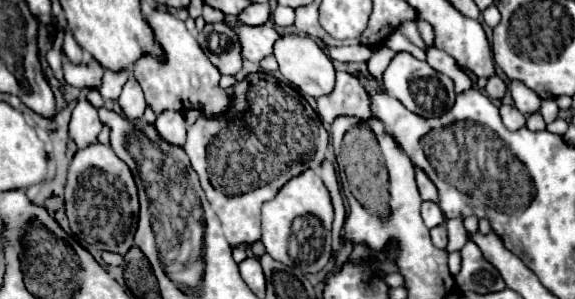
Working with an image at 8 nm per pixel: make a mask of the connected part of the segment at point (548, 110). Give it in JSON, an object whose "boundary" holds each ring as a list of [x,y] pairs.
{"boundary":[[[543,100],[541,102],[541,116],[545,118],[545,122],[549,124],[549,122],[553,122],[555,118],[557,118],[557,112],[559,112],[559,106],[557,106],[557,102],[555,100]]]}

